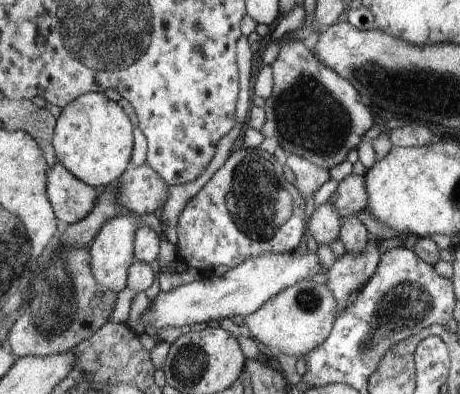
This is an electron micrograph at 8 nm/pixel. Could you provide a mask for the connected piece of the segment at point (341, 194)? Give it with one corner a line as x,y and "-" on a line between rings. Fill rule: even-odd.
357,174
347,176
339,182
329,201
336,206
341,219
354,216
360,210
367,210
367,178

